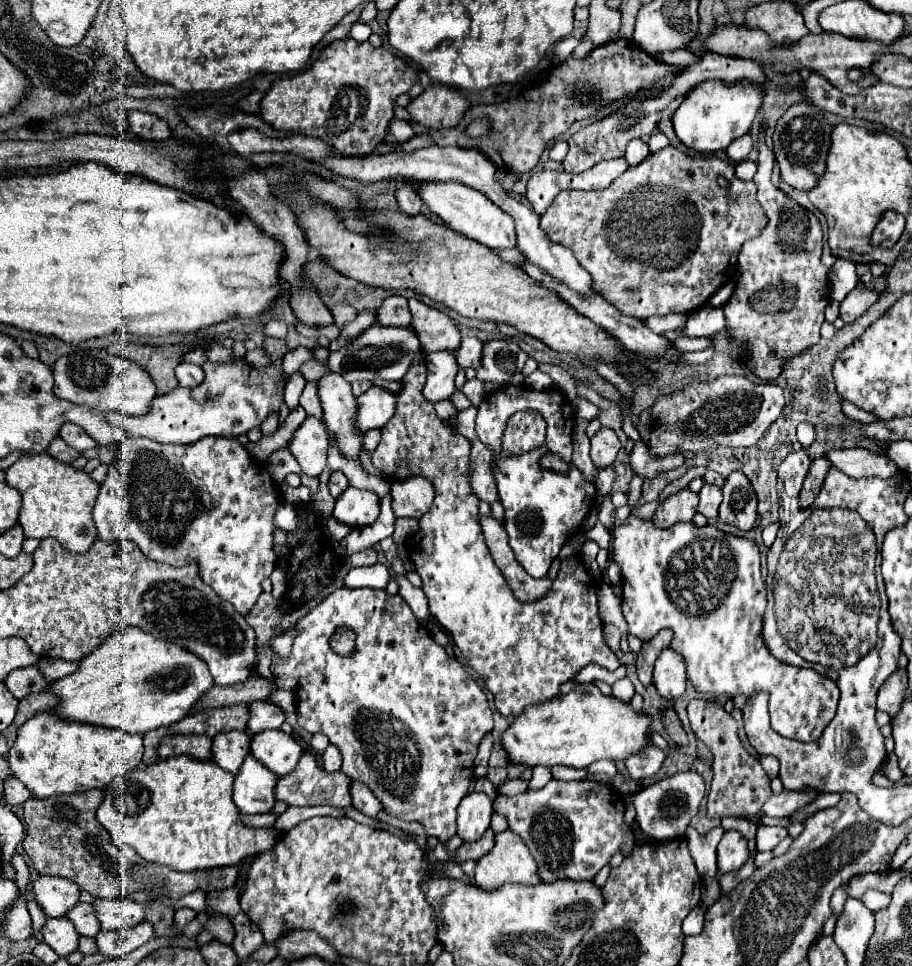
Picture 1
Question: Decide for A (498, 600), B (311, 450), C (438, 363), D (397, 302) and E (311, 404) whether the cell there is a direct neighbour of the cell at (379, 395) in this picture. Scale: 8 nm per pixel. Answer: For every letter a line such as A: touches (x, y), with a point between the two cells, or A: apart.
A: touches (393, 413)
B: apart
C: apart
D: apart
E: apart

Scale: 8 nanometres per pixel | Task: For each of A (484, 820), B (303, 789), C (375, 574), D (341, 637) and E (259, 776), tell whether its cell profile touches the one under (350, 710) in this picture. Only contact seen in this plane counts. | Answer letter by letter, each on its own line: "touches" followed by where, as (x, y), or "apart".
A: touches (456, 814)
B: touches (345, 774)
C: touches (364, 586)
D: touches (333, 638)
E: apart

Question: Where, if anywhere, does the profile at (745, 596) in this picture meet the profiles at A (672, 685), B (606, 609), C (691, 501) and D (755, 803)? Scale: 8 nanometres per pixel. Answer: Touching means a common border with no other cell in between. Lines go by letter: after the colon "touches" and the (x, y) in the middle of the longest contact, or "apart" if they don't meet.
A: touches (684, 660)
B: touches (621, 610)
C: touches (669, 525)
D: touches (709, 697)

